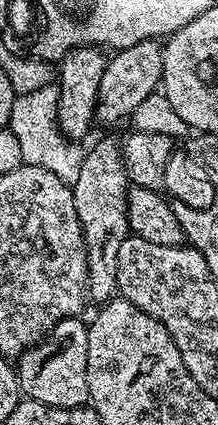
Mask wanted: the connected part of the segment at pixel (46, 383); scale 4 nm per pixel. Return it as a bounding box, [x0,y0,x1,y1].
[17,316,91,409]

